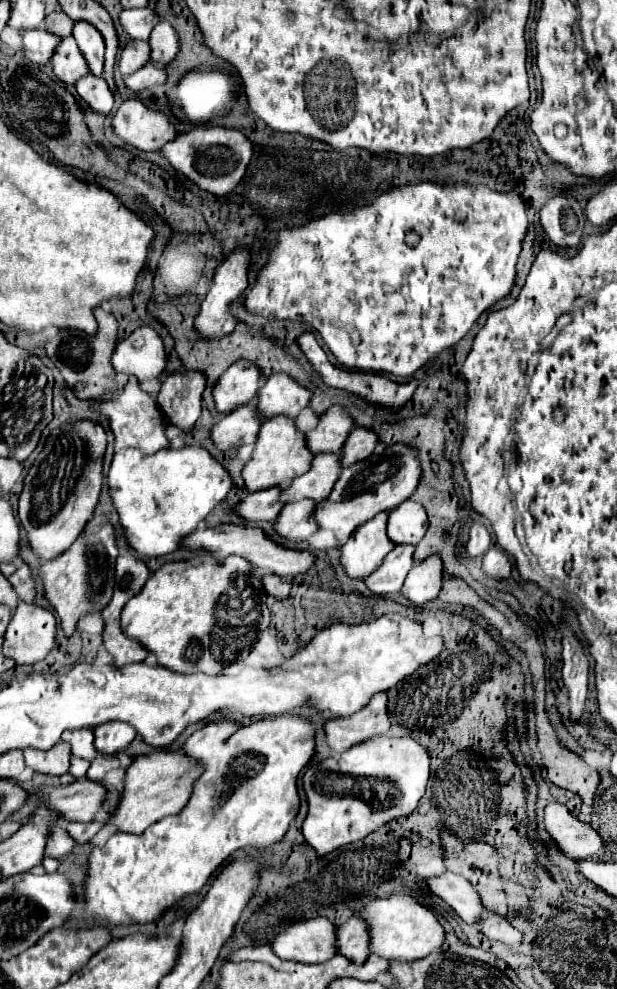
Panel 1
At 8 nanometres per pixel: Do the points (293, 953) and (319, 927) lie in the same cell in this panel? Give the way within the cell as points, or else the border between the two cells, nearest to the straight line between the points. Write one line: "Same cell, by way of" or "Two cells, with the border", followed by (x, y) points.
Same cell, by way of (289, 949)

